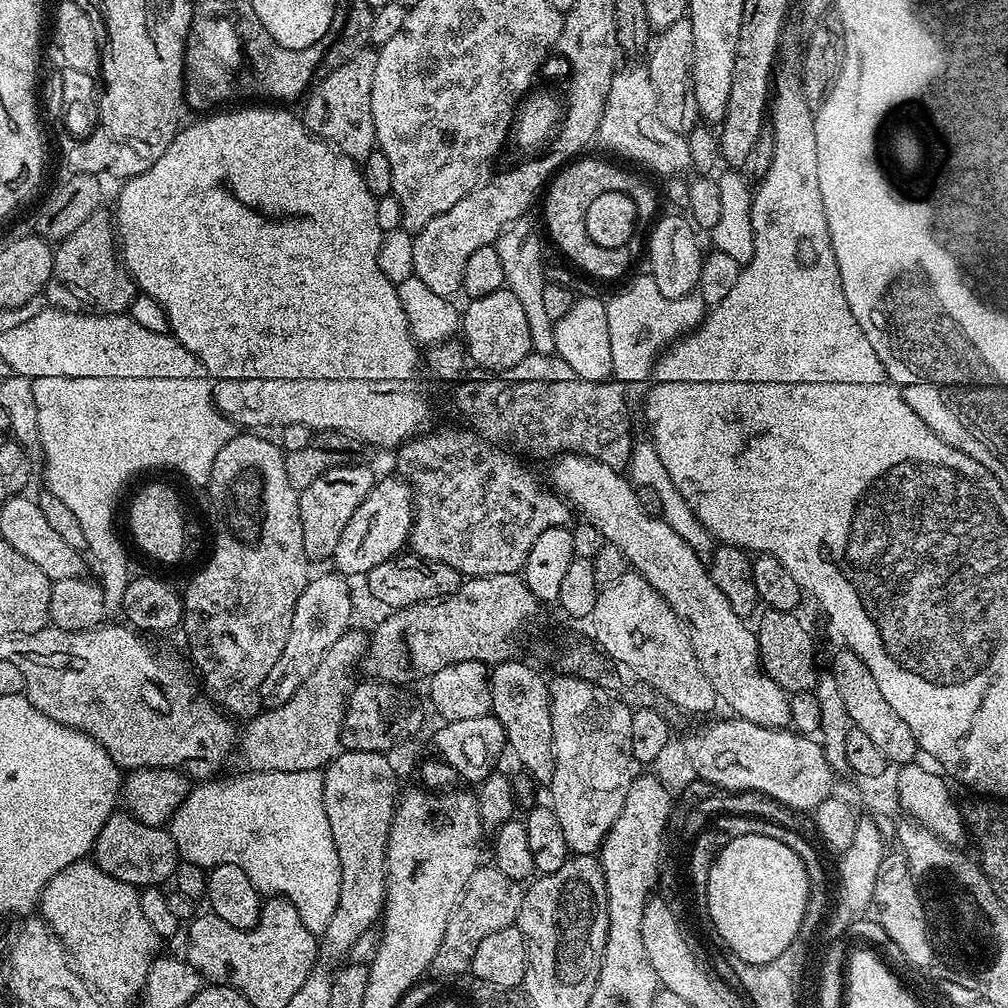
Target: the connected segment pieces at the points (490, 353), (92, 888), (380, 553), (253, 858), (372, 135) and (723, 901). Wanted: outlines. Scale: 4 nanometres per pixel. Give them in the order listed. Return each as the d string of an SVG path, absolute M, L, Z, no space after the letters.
M507 287L494 290L494 294L469 299L467 303L468 309L465 307L462 312L462 344L471 363L473 360L478 367L484 368L480 370L495 374L518 366L522 358L530 355L532 343L530 326L526 326L526 314L522 311L518 298L514 298Z
M85 858L58 870L46 882L38 916L64 945L76 973L105 1001L128 1004L143 993L152 963L161 955L162 937L146 922L140 892L132 885L99 868L95 859Z
M392 476L373 483L370 494L362 506L354 510L350 522L346 522L346 530L342 530L342 538L338 538L338 547L334 550L331 563L335 571L345 578L367 577L374 566L382 566L382 562L397 555L407 545L408 536L412 533L414 497L403 479Z
M318 768L293 772L245 771L243 775L197 783L178 805L170 821L170 831L179 859L206 870L223 864L239 866L261 894L283 896L298 910L298 918L302 918L306 930L323 934L338 906L340 885L338 850L334 850L330 818L326 818L326 806L322 802L323 771Z
M366 47L338 70L325 72L311 85L303 101L302 119L312 135L332 145L341 156L362 162L377 147L374 114L370 110L370 90L374 86L376 52Z
M748 830L745 836L733 835L708 875L708 916L731 955L750 963L770 962L794 942L807 898L807 870L798 854L754 830Z

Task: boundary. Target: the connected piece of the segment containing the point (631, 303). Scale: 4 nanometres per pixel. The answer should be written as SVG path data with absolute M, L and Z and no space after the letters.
M643 275L637 280L629 279L623 285L625 288L613 300L607 301L614 354L612 376L624 386L640 383L643 385L651 377L652 365L657 356L681 336L695 331L706 315L706 305L699 295L671 300L662 294L662 290L658 290L651 275Z

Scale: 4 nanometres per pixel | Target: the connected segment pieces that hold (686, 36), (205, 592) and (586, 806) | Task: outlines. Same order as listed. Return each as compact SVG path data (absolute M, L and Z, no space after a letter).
M685 19L679 20L657 35L649 54L650 60L646 62L646 67L658 94L658 116L670 130L686 136L699 121L693 88L693 28Z
M236 434L230 442L226 442L226 446L222 446L222 450L218 450L218 458L214 458L214 466L210 470L210 478L206 485L208 500L212 503L212 516L216 519L216 545L213 546L212 557L205 562L204 569L189 582L188 589L183 589L182 592L184 602L182 631L184 630L184 636L188 639L189 654L187 655L202 681L203 691L217 708L223 710L229 717L241 716L241 721L244 722L251 720L257 712L261 711L259 694L262 681L265 680L266 674L270 674L274 662L278 662L282 649L286 647L286 634L290 634L290 622L294 622L294 606L298 606L298 598L310 579L310 571L308 572L310 561L302 550L300 497L294 490L294 486L290 486L290 478L286 478L286 462L284 461L286 452L278 445L271 444L264 436L267 435Z
M557 675L549 687L553 724L554 774L550 791L550 806L562 825L562 835L566 838L569 853L586 856L600 851L606 834L614 826L626 794L634 778L634 761L630 750L630 722L633 709L627 708L616 696L607 692L607 687L592 683L577 676Z

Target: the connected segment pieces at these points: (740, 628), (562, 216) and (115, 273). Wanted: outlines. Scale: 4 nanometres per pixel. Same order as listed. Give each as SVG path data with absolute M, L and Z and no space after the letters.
M574 452L557 455L552 462L553 464L548 468L549 481L547 480L551 491L563 500L567 500L575 511L577 508L584 515L581 517L587 523L598 526L598 530L602 530L605 541L618 546L618 550L624 552L629 565L642 578L646 578L646 582L650 582L654 590L658 590L658 594L668 603L670 610L674 610L681 624L687 628L692 649L698 658L698 666L702 674L706 674L710 686L714 686L717 697L723 703L725 700L736 711L733 713L741 720L749 720L767 728L788 728L790 725L789 693L779 688L761 668L755 631L744 625L747 624L745 617L734 614L733 608L730 607L730 598L726 598L726 594L722 594L722 590L714 586L714 578L710 578L707 563L700 560L698 554L690 550L690 546L686 546L686 542L678 538L678 534L674 534L674 530L670 530L670 526L663 518L651 516L648 513L627 475L621 474L617 469L606 466L602 462Z
M587 156L573 159L563 165L548 181L542 196L545 228L543 231L546 236L548 231L553 246L586 275L593 276L596 280L623 281L629 275L627 272L632 264L633 249L598 246L598 242L594 242L594 238L586 234L586 210L590 210L590 202L594 202L598 194L612 192L612 184L616 184L616 180L620 180L620 176L624 176L628 168L620 164L611 164L608 160L599 160L596 156Z
M98 210L74 234L55 245L52 273L46 289L47 303L64 312L85 314L127 313L138 289L132 277L118 259L118 244L114 239L114 224L104 210Z

